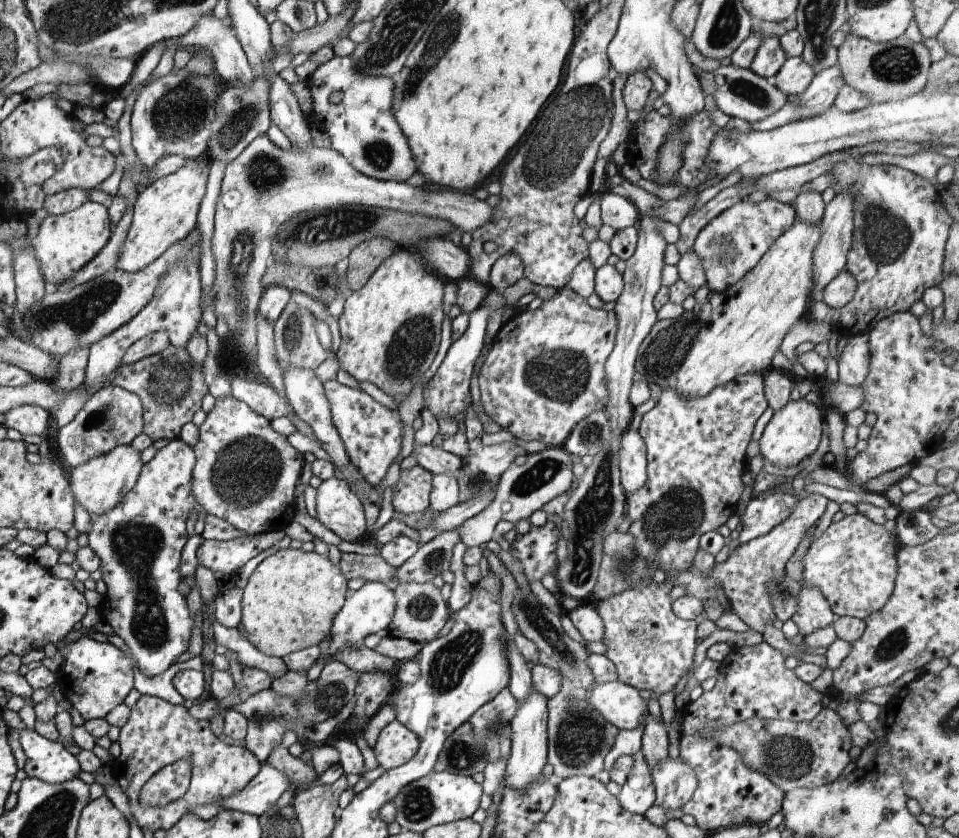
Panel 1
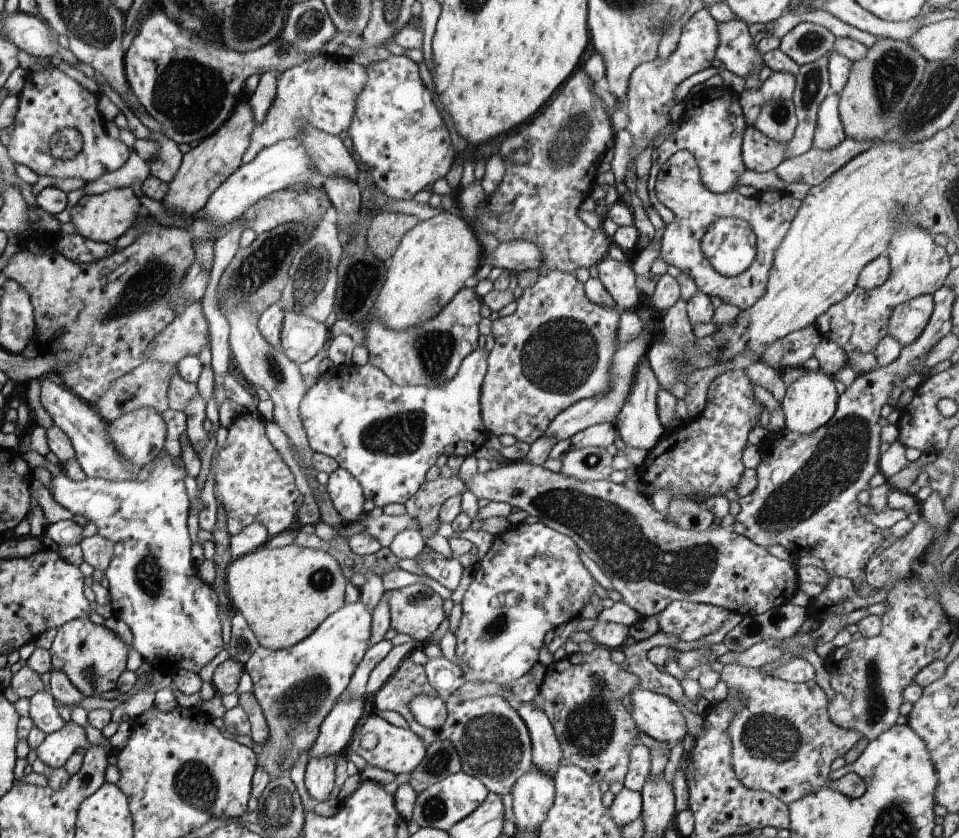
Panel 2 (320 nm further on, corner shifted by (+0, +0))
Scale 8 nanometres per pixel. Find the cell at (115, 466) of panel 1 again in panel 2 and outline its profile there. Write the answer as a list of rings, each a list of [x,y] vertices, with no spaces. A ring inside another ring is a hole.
[[[138,407],[109,424],[117,451],[125,461],[140,465],[152,462],[165,448],[167,424],[160,411]]]

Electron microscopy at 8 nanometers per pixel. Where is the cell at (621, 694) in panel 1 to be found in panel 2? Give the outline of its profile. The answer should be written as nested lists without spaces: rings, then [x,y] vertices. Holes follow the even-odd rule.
[[[648,689],[632,692],[632,710],[635,725],[648,736],[666,742],[670,747],[682,742],[689,732],[684,714],[677,702],[666,695]]]

